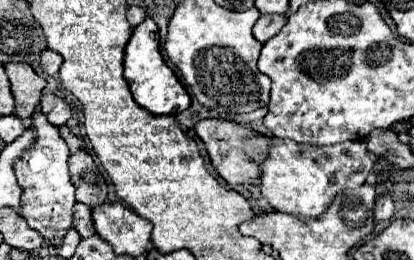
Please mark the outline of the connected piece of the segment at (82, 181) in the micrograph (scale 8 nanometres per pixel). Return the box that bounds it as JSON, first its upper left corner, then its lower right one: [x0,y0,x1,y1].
[59,126,107,208]

